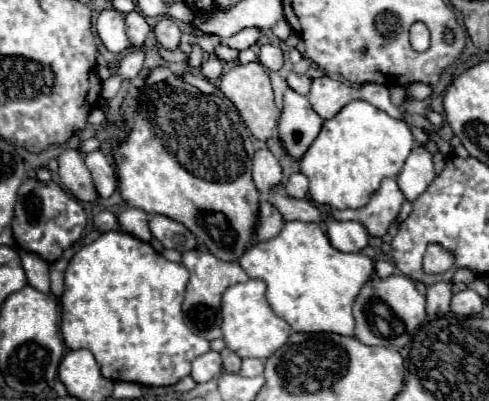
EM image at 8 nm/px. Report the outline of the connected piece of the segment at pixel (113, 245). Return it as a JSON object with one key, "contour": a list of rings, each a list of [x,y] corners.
{"contour":[[[107,231],[77,251],[65,269],[65,293],[61,297],[61,333],[69,349],[89,349],[111,381],[141,385],[173,385],[191,373],[191,363],[209,351],[209,341],[197,337],[183,321],[183,293],[189,273],[181,263],[167,261],[151,245],[129,233]]]}

